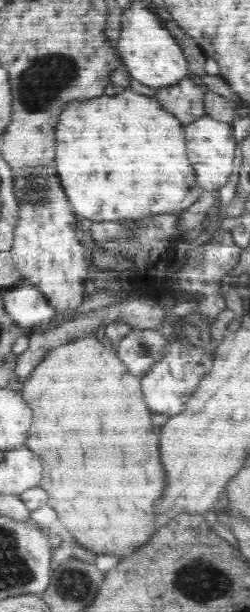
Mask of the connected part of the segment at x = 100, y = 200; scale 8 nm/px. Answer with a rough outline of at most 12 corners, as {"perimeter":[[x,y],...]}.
{"perimeter":[[155,97],[67,102],[59,181],[94,222],[177,213],[203,189]]}

